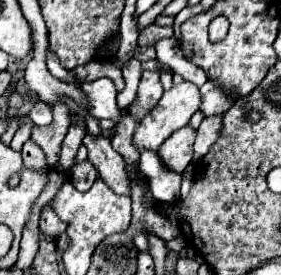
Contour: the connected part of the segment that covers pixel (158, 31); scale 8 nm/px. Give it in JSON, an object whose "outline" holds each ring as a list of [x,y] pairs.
{"outline":[[[152,24],[140,33],[137,43],[138,46],[153,46],[156,41],[163,38],[170,38],[172,35],[174,35],[173,25],[159,27]]]}

